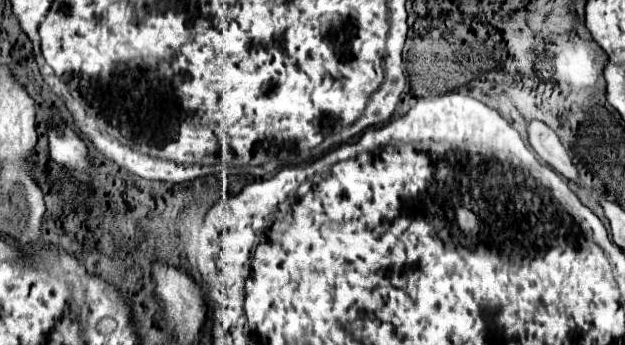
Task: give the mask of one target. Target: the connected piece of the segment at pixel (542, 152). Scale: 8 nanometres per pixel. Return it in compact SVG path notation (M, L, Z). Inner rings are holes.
M532 120L528 124L528 134L530 134L532 148L538 152L538 156L544 162L548 162L564 178L568 178L572 182L580 180L576 166L572 164L566 148L560 144L560 140L558 140L554 130L550 130L546 124L542 124L538 120Z

